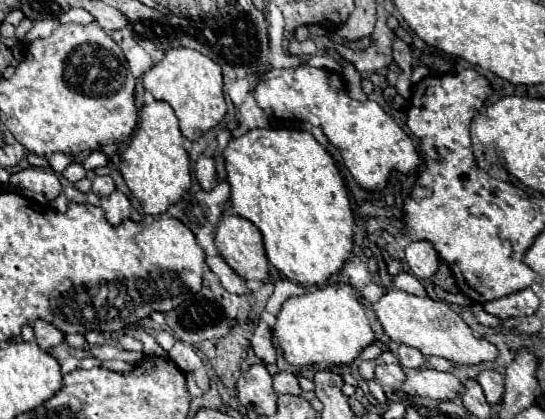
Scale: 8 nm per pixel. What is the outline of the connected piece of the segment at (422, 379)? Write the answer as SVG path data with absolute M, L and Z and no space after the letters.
M431 368L405 372L407 378L401 386L405 394L417 394L433 400L455 400L455 396L459 396L459 380L451 372L437 372Z

